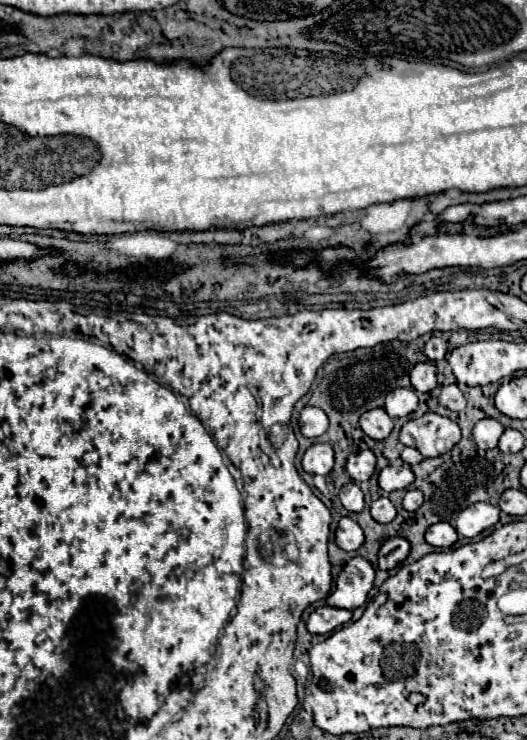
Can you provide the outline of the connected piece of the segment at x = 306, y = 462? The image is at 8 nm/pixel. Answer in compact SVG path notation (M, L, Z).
M313 444L303 454L301 464L303 464L303 470L309 474L329 474L335 464L333 448L329 444Z

